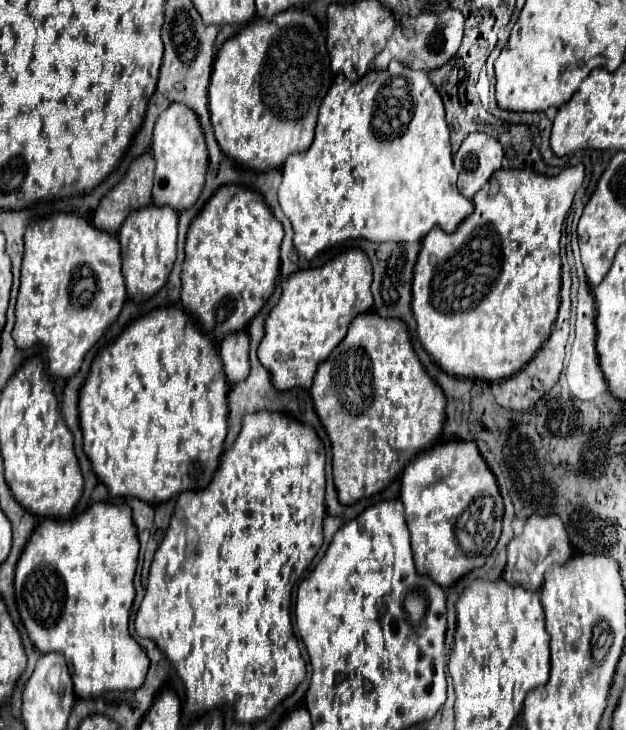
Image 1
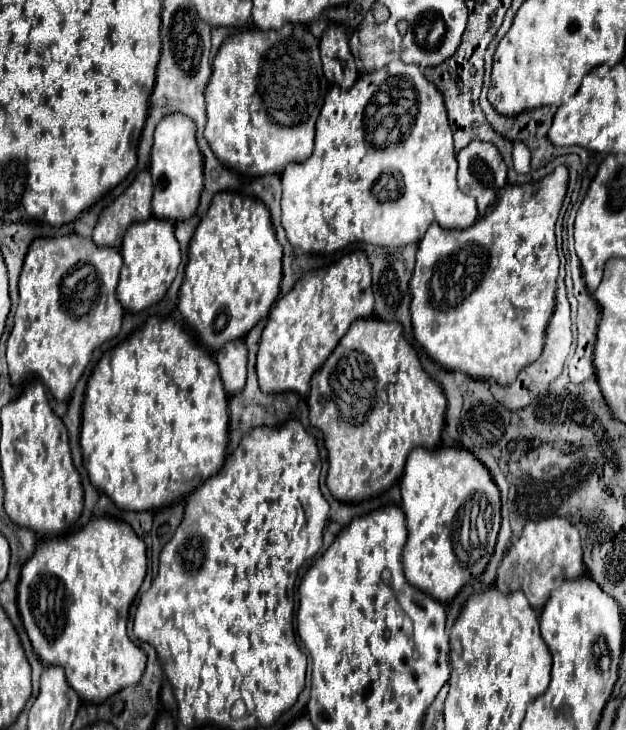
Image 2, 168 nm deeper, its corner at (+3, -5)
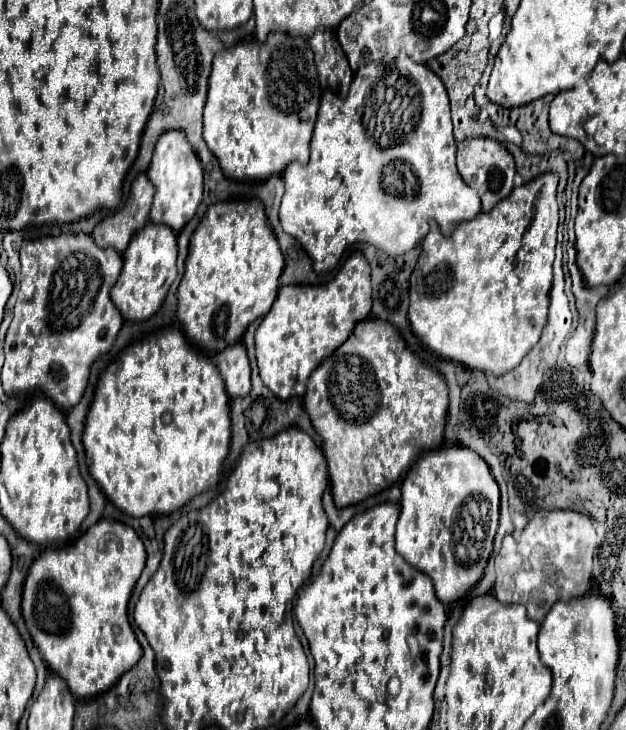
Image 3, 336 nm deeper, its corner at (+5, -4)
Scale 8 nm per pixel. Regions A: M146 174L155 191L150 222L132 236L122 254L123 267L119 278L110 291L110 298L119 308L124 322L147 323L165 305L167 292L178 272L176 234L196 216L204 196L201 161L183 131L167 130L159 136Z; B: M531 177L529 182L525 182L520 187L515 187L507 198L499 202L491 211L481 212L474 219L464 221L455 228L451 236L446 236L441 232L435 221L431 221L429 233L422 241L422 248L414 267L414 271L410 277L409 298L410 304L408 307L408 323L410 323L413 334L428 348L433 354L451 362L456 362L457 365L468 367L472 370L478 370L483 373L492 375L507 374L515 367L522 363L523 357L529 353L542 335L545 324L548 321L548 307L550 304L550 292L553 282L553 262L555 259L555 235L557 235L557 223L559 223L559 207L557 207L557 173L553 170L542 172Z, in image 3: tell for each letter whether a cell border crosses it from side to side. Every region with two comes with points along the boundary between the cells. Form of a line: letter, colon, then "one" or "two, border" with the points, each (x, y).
A: two, border (150, 222), (168, 225), (176, 233)
B: one

